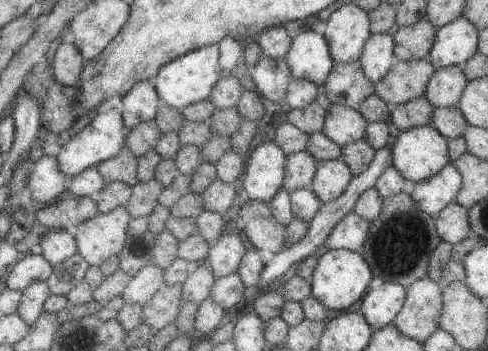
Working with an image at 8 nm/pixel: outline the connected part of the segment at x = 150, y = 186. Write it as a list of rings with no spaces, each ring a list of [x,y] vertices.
[[[152,178],[147,182],[136,182],[130,187],[130,195],[123,208],[131,218],[148,217],[158,203],[162,184]]]

